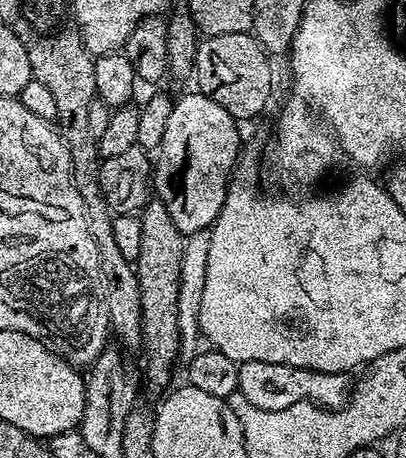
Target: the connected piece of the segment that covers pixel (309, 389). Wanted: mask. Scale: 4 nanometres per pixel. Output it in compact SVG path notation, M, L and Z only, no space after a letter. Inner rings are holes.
M250 360L239 363L238 393L246 396L254 408L262 408L266 412L278 412L290 408L290 404L299 402L312 402L315 406L323 406L326 410L339 410L341 406L347 406L353 393L354 382L348 374L327 374L306 368L294 368L290 364L266 364L262 360Z

